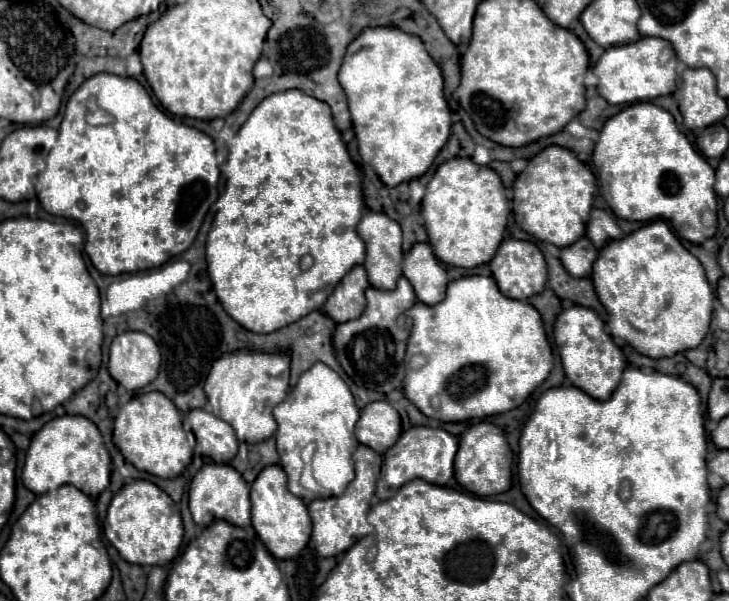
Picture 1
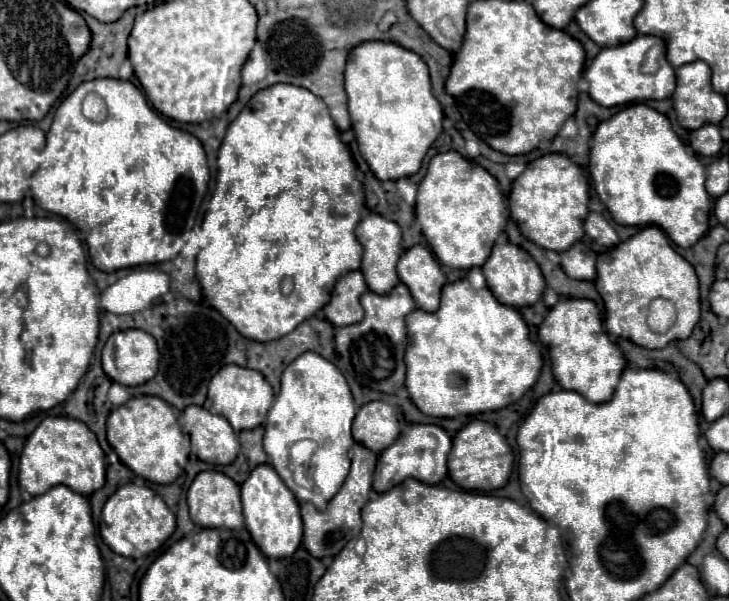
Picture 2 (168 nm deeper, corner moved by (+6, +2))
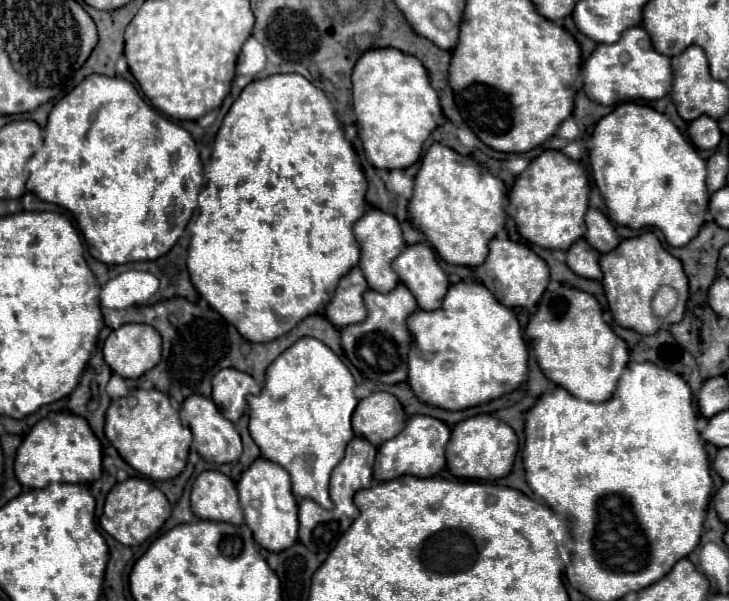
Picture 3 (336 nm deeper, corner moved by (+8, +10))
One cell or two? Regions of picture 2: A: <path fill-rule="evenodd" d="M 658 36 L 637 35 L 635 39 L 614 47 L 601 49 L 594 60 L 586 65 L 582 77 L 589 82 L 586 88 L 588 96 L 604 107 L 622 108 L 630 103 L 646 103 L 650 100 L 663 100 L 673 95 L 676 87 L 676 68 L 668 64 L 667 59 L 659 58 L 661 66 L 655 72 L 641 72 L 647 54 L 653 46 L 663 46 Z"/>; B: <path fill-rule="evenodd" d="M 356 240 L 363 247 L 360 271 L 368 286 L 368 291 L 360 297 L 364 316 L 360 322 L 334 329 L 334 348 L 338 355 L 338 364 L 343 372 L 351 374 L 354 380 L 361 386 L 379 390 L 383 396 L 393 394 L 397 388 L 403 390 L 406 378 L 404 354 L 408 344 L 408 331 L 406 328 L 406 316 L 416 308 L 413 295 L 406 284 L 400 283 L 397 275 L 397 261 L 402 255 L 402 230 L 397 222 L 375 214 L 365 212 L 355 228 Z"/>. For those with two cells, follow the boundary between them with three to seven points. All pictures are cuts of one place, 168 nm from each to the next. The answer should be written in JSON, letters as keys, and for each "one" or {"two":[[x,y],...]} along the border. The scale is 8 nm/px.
{"A":"one","B":{"two":[[400,283],[397,283],[387,292],[368,291]]}}

